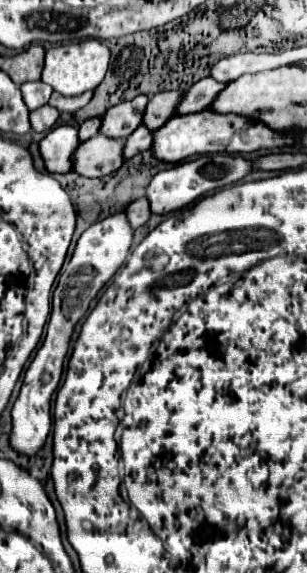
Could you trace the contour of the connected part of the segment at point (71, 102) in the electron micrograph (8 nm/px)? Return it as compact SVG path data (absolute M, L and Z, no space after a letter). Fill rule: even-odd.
M93 91L81 93L81 95L77 95L77 97L65 97L65 95L61 95L61 93L53 93L51 99L49 99L49 105L55 107L55 109L59 109L59 111L75 113L77 109L85 107L85 105L91 101L91 97L93 97Z

